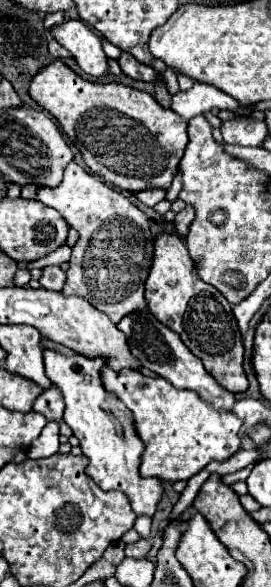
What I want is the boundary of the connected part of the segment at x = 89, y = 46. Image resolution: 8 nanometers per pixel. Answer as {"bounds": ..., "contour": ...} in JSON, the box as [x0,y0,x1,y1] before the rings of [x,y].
{"bounds":[52,21,110,77],"contour":[[[66,21],[58,27],[52,29],[54,39],[66,47],[80,69],[92,77],[104,77],[110,73],[108,69],[108,57],[102,51],[102,41],[100,37],[88,29],[86,23],[82,21]]]}

